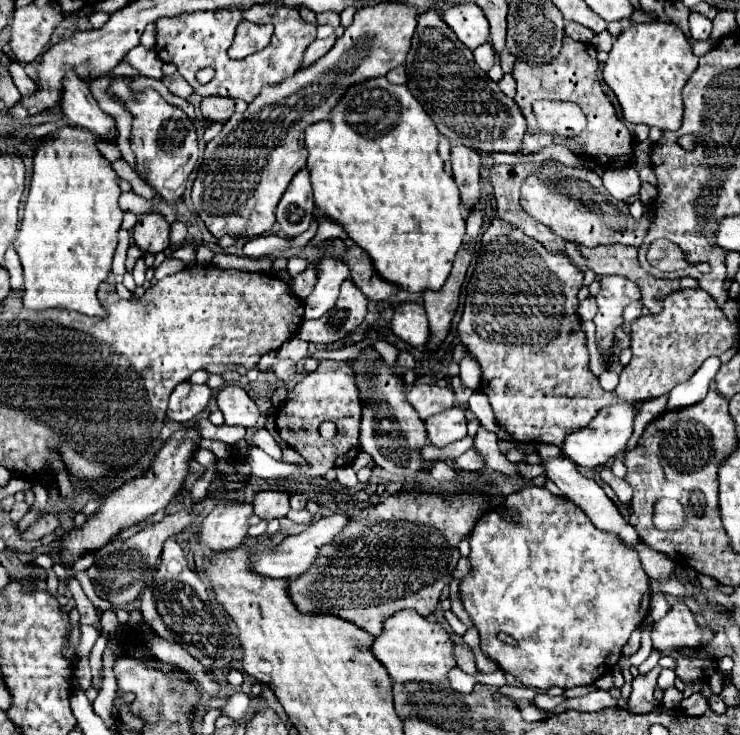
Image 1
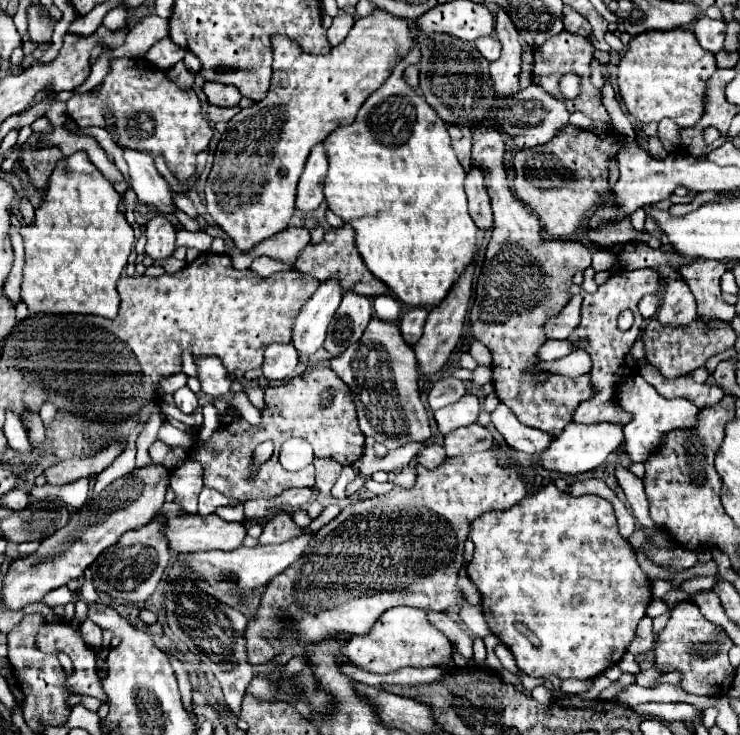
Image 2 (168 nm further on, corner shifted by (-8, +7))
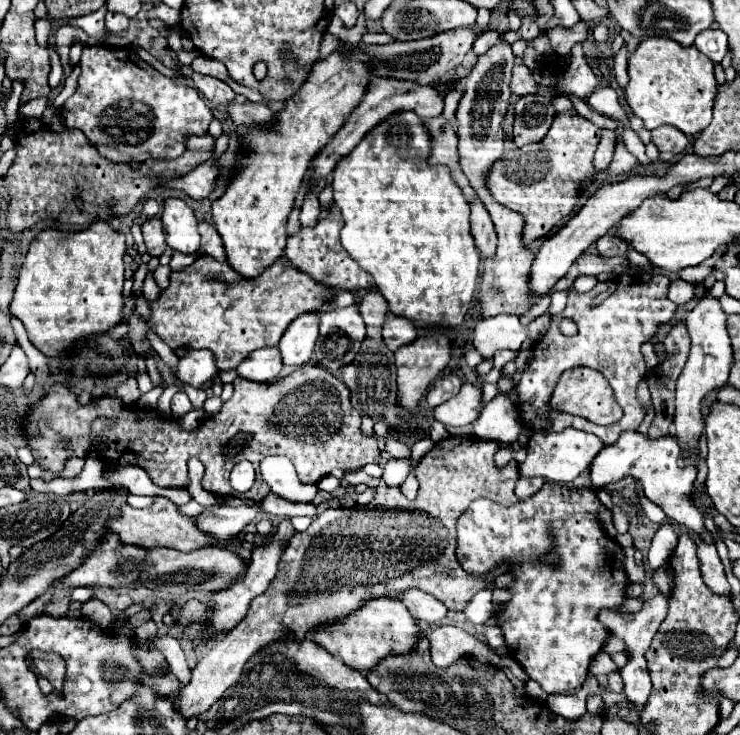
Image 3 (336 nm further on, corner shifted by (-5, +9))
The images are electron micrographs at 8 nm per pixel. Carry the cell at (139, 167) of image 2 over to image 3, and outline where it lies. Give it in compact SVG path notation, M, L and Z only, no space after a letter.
M169 197L163 203L163 231L167 237L167 245L181 253L197 253L199 249L199 233L197 233L197 217L185 201L177 197Z

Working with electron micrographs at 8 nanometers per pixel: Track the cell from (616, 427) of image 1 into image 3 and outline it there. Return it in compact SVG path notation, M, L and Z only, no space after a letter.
M567 429L561 433L533 433L527 443L527 459L519 465L519 469L523 477L543 477L553 483L571 483L591 467L591 461L603 447L605 445L597 435L583 433L579 429Z

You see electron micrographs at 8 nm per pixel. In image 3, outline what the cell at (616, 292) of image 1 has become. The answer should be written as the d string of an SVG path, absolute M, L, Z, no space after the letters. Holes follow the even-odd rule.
M653 275L649 281L633 281L629 285L619 285L613 293L609 293L609 297L601 305L593 305L593 299L599 295L599 283L595 289L591 289L589 293L583 293L583 295L569 291L567 307L563 309L563 313L553 317L551 329L547 331L547 335L533 345L533 361L531 361L529 369L521 375L521 381L517 385L521 421L527 425L531 421L537 421L537 425L539 425L539 417L549 415L547 403L550 401L559 375L569 367L585 365L585 367L597 369L605 375L605 379L613 387L615 401L623 409L623 417L617 423L603 427L603 425L595 425L589 419L583 419L579 415L571 415L571 413L555 415L553 413L553 415L549 415L551 423L553 423L553 431L563 431L565 427L573 427L573 429L595 433L605 445L611 445L617 441L621 431L637 429L643 421L645 411L637 403L635 387L637 387L639 379L647 373L639 345L643 341L647 341L651 335L655 335L657 325L661 321L671 321L675 317L677 305L667 299L669 283L671 283L669 277ZM561 317L569 317L577 325L579 333L571 335L571 337L563 335L559 331Z

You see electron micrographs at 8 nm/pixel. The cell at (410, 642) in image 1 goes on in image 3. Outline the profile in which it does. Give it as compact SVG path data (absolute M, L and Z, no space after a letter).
M379 597L379 599L367 601L359 611L355 611L351 617L339 623L329 623L325 627L313 629L309 639L315 639L319 647L323 647L333 657L347 663L351 669L371 671L385 657L407 655L415 651L421 639L421 627L415 623L407 607L399 603L399 599Z

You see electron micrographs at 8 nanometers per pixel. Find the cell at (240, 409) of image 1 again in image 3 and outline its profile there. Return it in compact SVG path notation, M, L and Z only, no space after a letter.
M205 349L189 351L187 357L183 357L177 365L177 377L195 389L201 389L217 373L219 369L215 367L215 355Z

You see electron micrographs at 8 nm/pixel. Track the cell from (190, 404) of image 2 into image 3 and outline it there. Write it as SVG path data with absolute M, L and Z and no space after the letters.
M179 391L173 395L173 401L171 401L171 411L173 411L173 417L181 417L185 413L189 413L193 409L189 397L185 391Z

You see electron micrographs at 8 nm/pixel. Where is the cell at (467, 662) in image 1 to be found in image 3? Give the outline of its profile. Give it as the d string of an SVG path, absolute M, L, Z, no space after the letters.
M411 589L405 593L391 593L389 597L405 601L411 615L415 615L415 619L425 621L425 623L437 623L439 619L443 619L447 615L447 607L439 599L435 599L433 595L423 593L419 589Z

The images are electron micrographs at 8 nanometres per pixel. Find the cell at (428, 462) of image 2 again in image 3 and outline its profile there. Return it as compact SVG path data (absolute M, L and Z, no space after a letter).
M387 437L385 449L387 449L389 455L393 455L393 457L397 457L397 459L401 459L401 457L403 457L403 459L405 459L405 457L411 457L411 447L407 447L405 443L401 443L401 441L393 439L393 437Z

